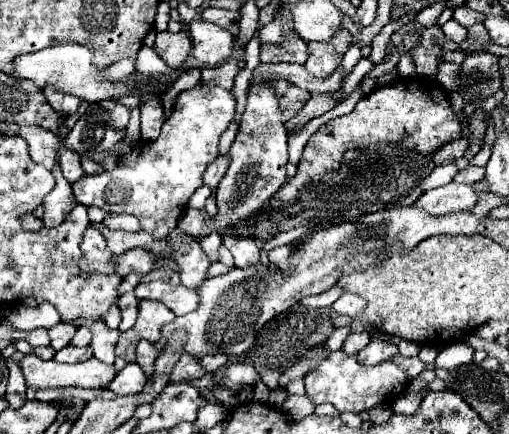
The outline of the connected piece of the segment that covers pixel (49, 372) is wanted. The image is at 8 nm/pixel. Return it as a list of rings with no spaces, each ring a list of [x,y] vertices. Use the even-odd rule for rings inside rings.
[[[26,355],[20,361],[20,369],[24,373],[26,385],[34,389],[60,389],[60,387],[84,387],[96,389],[106,387],[112,377],[116,377],[116,367],[104,365],[96,357],[84,363],[58,363],[58,361],[44,361],[36,355]]]

